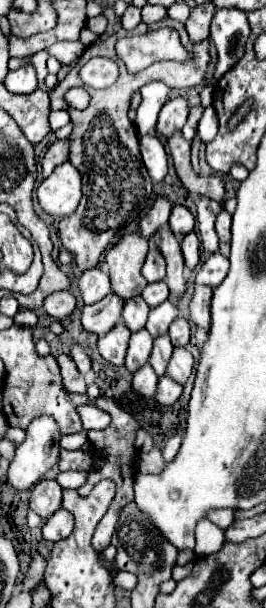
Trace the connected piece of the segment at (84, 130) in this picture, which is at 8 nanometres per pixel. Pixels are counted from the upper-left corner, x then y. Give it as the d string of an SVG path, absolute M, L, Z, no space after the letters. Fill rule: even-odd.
M163 19L157 25L153 25L153 29L161 29L161 27L171 27L179 33L181 43L187 47L187 51L191 51L195 57L187 63L157 63L137 75L131 75L125 65L121 61L117 61L115 55L115 41L121 37L127 37L129 33L125 29L117 31L111 37L103 37L99 41L95 41L93 45L85 47L83 55L79 57L79 61L75 63L75 67L67 73L67 77L51 91L51 109L69 109L67 101L65 101L65 93L69 87L85 87L91 95L91 103L87 109L77 111L77 109L69 109L71 113L71 123L73 123L73 131L67 137L71 143L71 155L69 161L79 169L81 173L81 181L83 181L83 197L81 203L77 207L77 211L65 219L61 219L59 223L59 239L63 243L63 247L73 253L73 259L77 263L79 271L87 271L99 265L99 257L103 255L103 251L113 243L115 235L133 219L137 219L143 209L149 205L149 199L153 195L153 185L151 185L151 177L141 161L141 153L139 153L139 137L135 131L135 125L129 121L127 113L129 113L129 103L131 103L131 95L135 91L139 91L145 83L151 81L163 81L169 89L187 89L187 87L201 87L201 101L203 107L209 107L213 101L213 87L211 83L205 83L205 71L207 65L211 61L209 57L209 41L203 43L191 43L187 37L187 31L183 23L173 21L173 19ZM93 57L109 57L119 65L119 79L115 85L107 87L107 89L91 89L85 83L81 83L79 77L79 69Z

